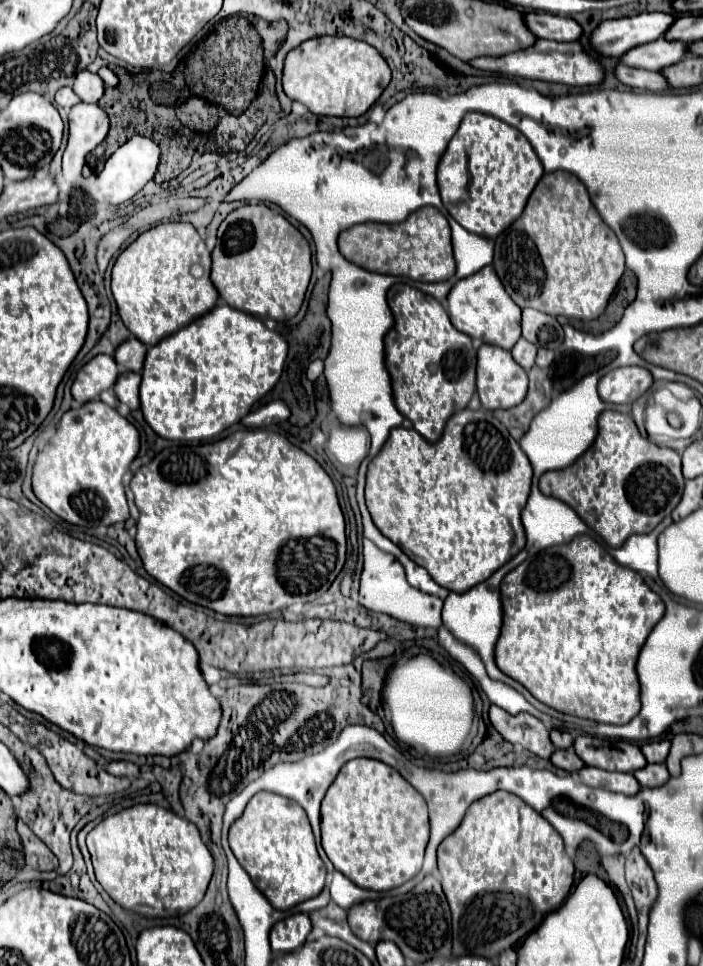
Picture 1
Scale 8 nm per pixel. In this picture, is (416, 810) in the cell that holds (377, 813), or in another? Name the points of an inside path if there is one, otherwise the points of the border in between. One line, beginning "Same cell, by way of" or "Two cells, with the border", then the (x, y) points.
Same cell, by way of (384, 805)

